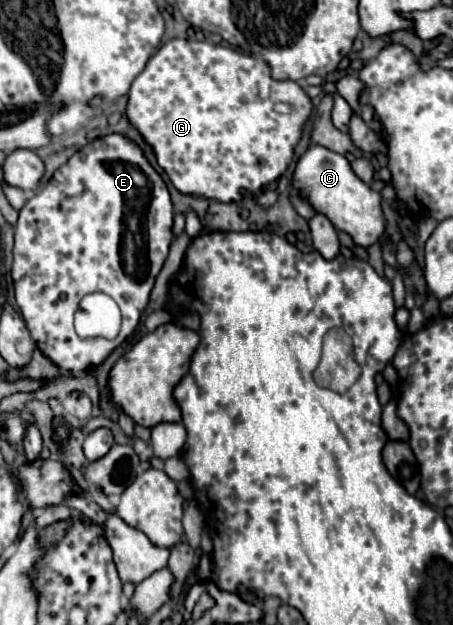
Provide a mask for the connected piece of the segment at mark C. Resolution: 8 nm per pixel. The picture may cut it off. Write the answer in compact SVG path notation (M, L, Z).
M317 144L311 146L297 162L295 188L319 214L325 214L337 230L347 232L357 246L369 248L385 234L387 222L381 210L381 194L353 174L345 156Z

